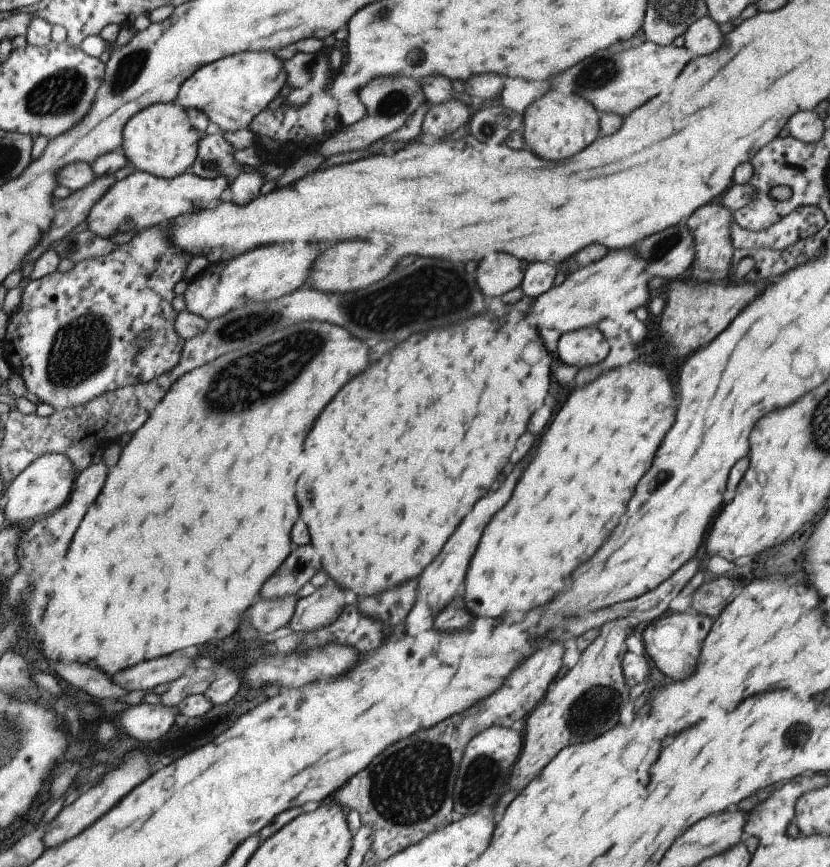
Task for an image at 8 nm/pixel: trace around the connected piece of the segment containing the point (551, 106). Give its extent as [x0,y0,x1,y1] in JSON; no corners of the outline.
[521,89,597,160]

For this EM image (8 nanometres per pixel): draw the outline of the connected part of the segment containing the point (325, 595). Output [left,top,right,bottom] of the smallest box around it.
[287,584,345,632]

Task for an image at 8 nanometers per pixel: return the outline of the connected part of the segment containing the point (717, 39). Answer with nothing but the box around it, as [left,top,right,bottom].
[683,15,721,56]

